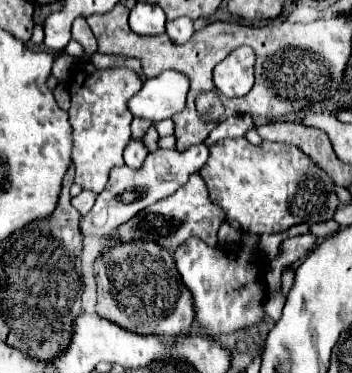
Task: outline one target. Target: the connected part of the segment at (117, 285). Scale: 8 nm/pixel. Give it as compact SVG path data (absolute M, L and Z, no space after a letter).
M134 239L116 243L94 261L96 313L128 331L140 335L180 335L194 323L194 307L182 285L170 251L154 241Z

